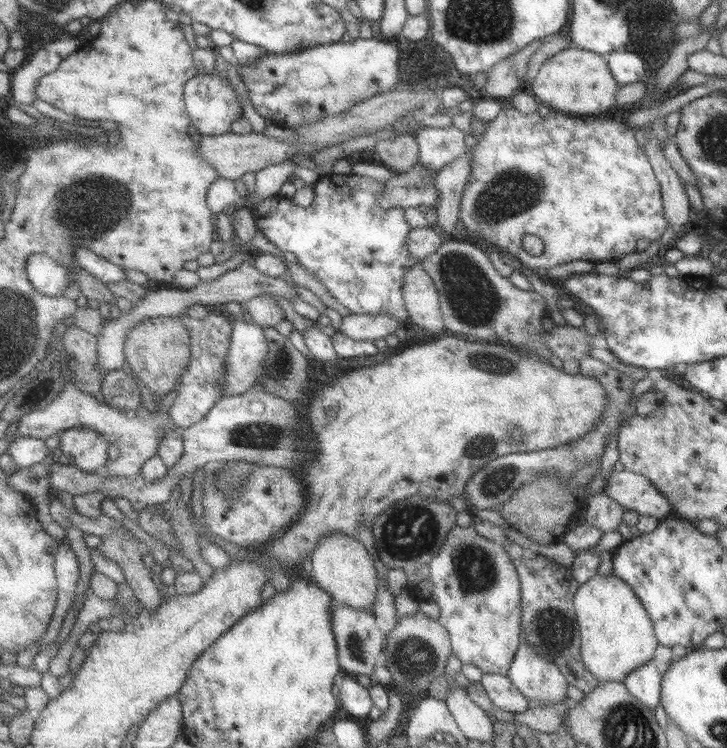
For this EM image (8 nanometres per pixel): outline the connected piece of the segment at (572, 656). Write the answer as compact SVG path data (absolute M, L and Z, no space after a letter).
M506 543L503 547L516 567L520 581L523 640L546 660L553 662L572 686L584 693L592 692L599 682L582 662L581 632L573 603L581 585L573 578L571 568L520 544Z

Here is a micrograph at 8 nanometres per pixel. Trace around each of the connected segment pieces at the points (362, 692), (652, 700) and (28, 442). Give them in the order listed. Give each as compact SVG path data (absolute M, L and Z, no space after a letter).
M345 673L341 682L341 702L347 711L354 716L369 717L376 706L369 688L362 686L354 674Z
M650 660L627 674L623 683L636 700L655 710L661 699L661 680L662 675L656 669L654 660Z
M21 437L8 450L19 468L25 469L46 462L50 457L50 446L46 439Z

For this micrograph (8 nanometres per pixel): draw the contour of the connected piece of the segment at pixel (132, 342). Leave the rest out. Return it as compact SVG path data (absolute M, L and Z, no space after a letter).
M178 317L147 319L130 332L127 341L127 362L129 369L144 385L146 392L154 393L160 399L177 390L180 380L193 362L193 340L184 320Z

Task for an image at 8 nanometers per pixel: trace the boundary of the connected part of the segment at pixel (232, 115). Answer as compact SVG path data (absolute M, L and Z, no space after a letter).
M218 71L211 72L211 74L199 74L188 82L185 92L188 111L199 133L218 136L233 132L232 125L244 119L243 106L238 101L236 93L234 86L224 80Z

